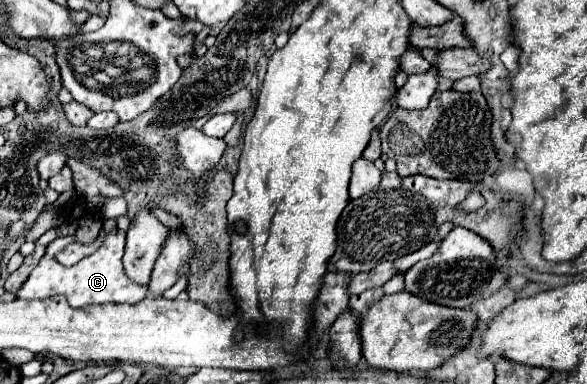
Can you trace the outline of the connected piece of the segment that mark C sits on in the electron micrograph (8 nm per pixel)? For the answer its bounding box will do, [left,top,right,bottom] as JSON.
[16,229,148,307]

